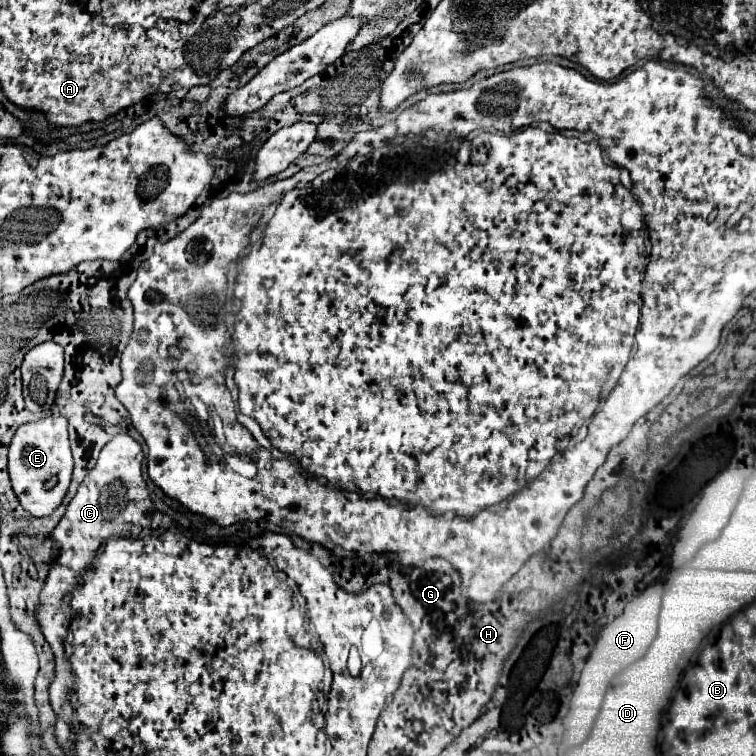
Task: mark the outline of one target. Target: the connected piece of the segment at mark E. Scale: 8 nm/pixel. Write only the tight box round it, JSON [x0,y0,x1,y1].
[9,414,73,516]

